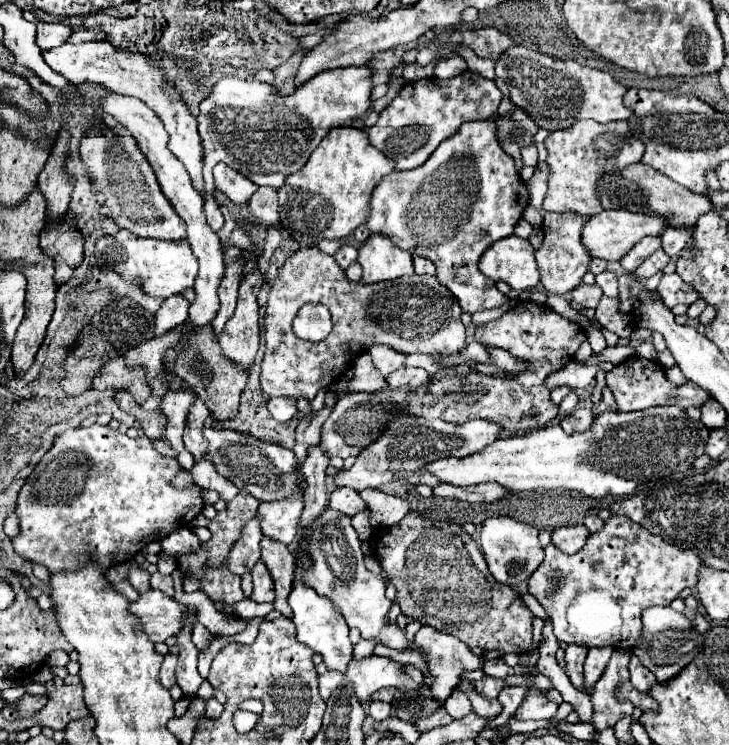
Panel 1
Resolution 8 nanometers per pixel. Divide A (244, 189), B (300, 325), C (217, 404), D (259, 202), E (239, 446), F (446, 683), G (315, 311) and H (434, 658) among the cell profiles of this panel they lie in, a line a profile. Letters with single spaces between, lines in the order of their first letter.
A
B G
C
D
E
F H

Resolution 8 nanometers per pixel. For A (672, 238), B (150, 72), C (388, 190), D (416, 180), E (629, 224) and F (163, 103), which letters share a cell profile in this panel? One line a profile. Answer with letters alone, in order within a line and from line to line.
A
B F
C D
E

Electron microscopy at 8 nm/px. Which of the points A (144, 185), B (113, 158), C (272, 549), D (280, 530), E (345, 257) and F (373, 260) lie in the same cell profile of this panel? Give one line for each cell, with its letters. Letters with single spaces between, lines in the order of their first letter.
A B
C
D
E
F

